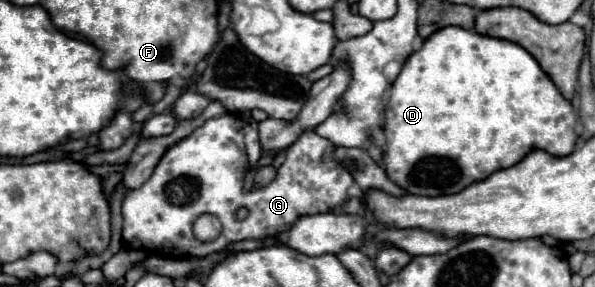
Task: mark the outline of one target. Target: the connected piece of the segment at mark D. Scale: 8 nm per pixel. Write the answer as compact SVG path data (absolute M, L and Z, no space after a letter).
M447 26L431 34L423 48L407 58L401 74L393 82L383 126L387 138L385 172L409 194L457 194L497 170L515 166L531 150L547 148L553 156L571 154L577 142L575 124L577 114L571 100L557 90L525 48L509 40Z

